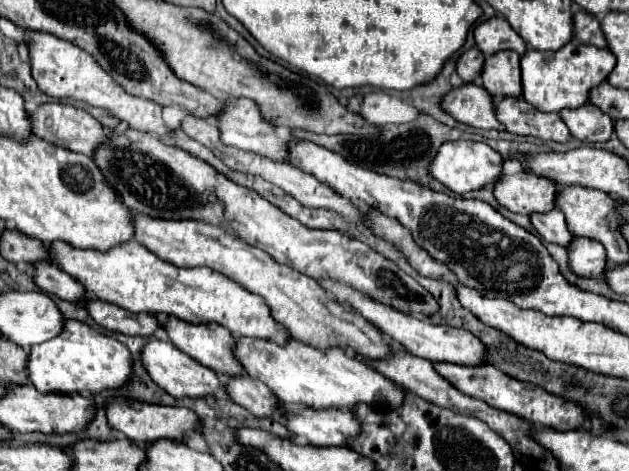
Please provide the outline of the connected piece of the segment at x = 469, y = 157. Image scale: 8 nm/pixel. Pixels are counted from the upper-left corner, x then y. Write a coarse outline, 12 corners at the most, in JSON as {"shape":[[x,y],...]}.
{"shape":[[444,142],[428,174],[454,194],[494,184],[502,156],[488,144]]}

